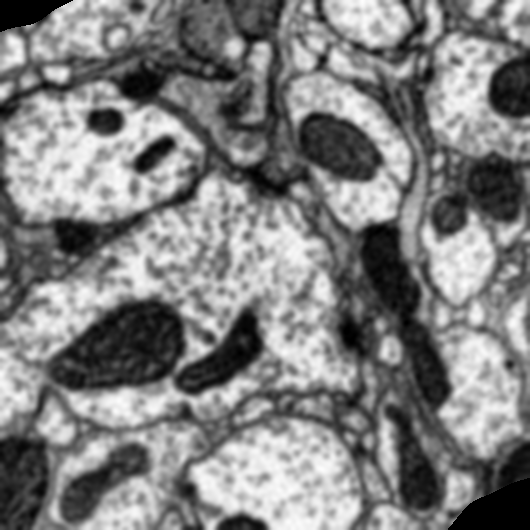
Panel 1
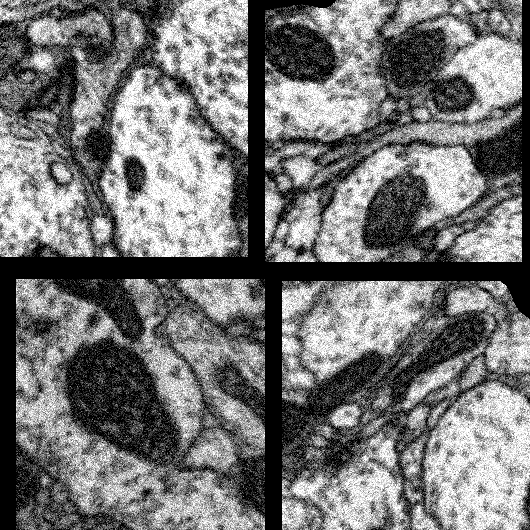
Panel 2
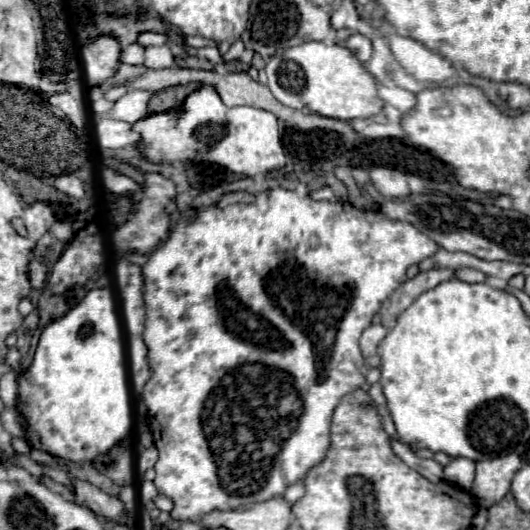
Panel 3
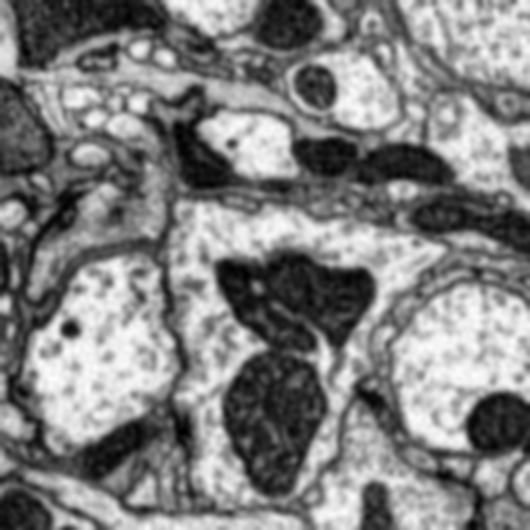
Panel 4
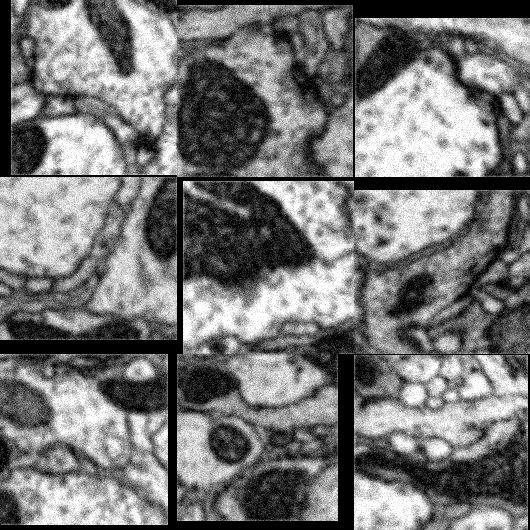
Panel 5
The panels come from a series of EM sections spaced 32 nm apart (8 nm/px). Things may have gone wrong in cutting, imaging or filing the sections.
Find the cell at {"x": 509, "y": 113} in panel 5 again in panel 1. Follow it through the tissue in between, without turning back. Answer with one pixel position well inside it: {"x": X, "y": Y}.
{"x": 28, "y": 82}

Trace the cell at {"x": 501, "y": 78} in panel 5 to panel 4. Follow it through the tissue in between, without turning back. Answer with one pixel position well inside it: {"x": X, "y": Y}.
{"x": 7, "y": 417}

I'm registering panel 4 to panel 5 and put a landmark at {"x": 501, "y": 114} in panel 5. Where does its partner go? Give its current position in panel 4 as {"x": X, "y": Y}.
{"x": 14, "y": 379}

